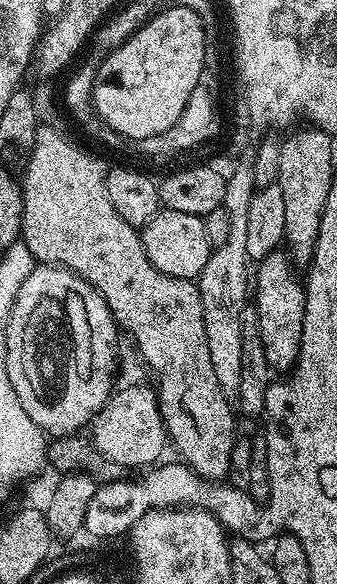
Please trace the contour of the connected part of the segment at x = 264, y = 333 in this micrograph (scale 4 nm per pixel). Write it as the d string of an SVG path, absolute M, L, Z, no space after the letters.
M284 250L272 252L254 268L254 319L262 338L262 350L266 350L266 362L276 374L291 373L300 353L302 322L306 318L306 284L301 273L299 276L296 272L299 272L297 265Z

